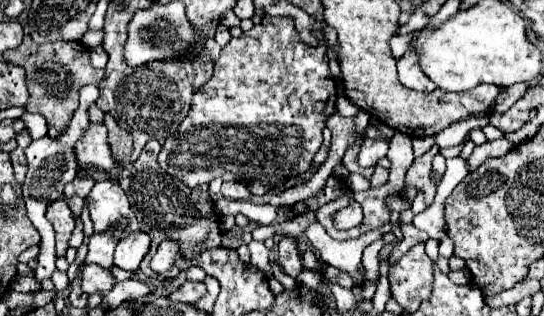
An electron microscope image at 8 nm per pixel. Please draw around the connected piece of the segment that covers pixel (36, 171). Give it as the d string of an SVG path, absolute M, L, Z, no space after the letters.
M86 85L80 89L80 107L74 111L66 131L62 131L62 135L58 135L58 139L50 139L48 135L42 139L36 139L28 145L26 149L26 161L28 161L28 173L26 179L22 183L22 195L26 201L26 209L28 209L28 217L32 221L32 225L40 231L42 241L40 241L40 255L38 255L38 267L34 269L34 277L38 283L42 283L44 279L50 279L52 273L56 271L54 261L56 261L56 249L54 249L54 229L50 227L50 221L46 219L46 207L62 197L64 187L74 181L76 173L78 173L78 161L74 155L74 143L78 139L82 139L82 135L86 133L86 127L90 125L90 117L88 117L88 109L92 103L96 103L98 99L98 85Z

